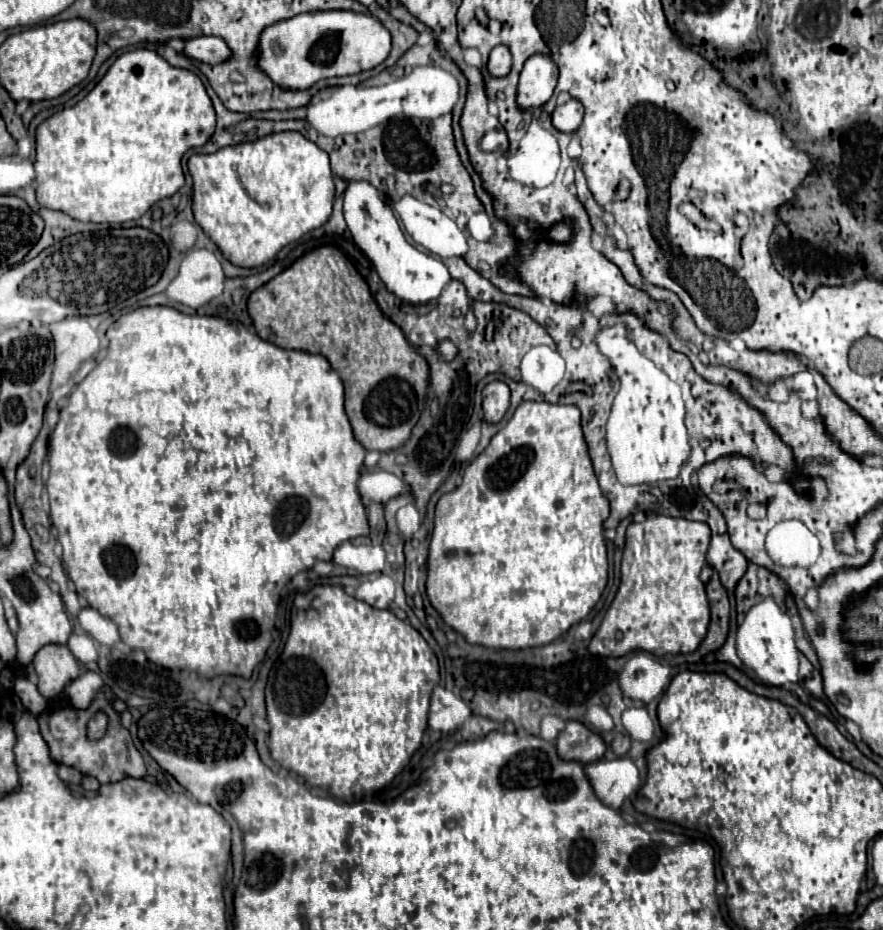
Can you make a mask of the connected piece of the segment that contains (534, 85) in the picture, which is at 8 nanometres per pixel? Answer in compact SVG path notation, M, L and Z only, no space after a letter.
M531 56L531 60L525 62L517 84L517 106L521 110L543 106L555 90L557 76L559 70L553 60L547 60L547 56Z

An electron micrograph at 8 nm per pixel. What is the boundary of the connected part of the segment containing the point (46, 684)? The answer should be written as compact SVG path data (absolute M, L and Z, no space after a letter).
M59 644L43 646L33 660L33 668L39 676L37 688L41 694L59 694L63 684L69 684L81 672L79 662L69 648Z

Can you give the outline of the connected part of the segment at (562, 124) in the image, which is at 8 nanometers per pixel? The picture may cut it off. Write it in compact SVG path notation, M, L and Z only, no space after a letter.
M569 100L561 106L557 106L551 114L553 118L553 126L559 130L559 132L569 132L573 134L581 120L583 120L583 106L577 102L577 100Z

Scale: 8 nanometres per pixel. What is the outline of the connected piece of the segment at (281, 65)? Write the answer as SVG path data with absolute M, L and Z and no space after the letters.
M351 10L305 12L263 30L259 66L275 84L291 90L311 88L321 78L349 76L381 64L391 50L391 34L377 18Z

